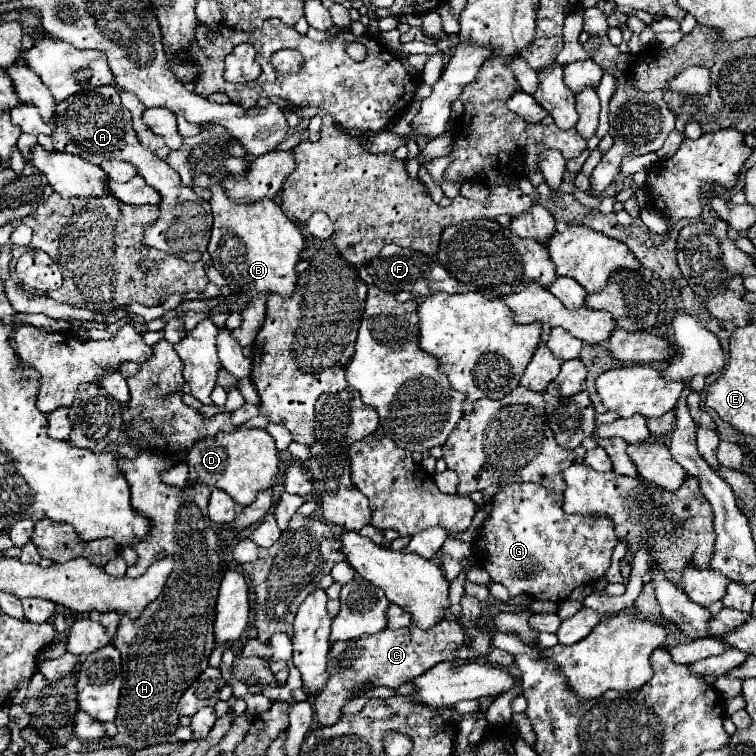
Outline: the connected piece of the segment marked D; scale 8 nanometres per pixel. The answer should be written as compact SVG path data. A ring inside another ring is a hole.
M236 429L234 433L218 433L214 437L204 437L188 453L190 481L212 485L230 493L238 505L248 505L264 489L272 489L278 481L280 459L274 439L266 429Z

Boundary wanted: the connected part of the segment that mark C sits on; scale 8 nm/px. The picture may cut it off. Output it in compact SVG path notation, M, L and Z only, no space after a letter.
M442 619L432 629L418 629L416 625L392 631L384 629L372 637L362 637L356 641L340 641L334 643L328 653L328 685L326 689L314 699L314 709L318 715L318 721L322 725L334 725L340 719L340 709L346 701L352 697L352 689L374 683L384 685L390 689L400 687L408 679L414 679L422 675L424 671L432 669L432 665L446 661L450 657L456 657L458 647L464 645L464 629L456 619Z

